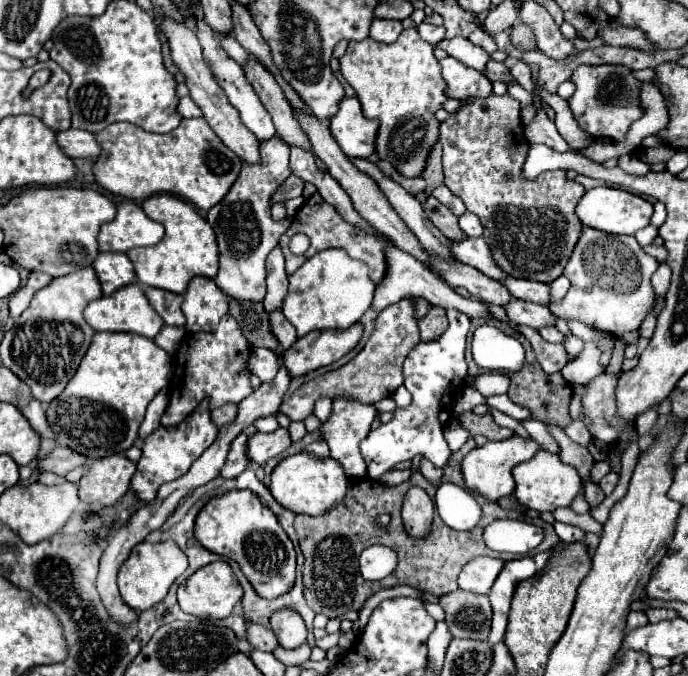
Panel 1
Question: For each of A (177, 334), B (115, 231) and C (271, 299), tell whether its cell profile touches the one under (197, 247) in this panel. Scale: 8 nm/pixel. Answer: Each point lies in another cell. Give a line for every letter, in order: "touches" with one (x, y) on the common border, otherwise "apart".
A: apart
B: touches (151, 220)
C: apart

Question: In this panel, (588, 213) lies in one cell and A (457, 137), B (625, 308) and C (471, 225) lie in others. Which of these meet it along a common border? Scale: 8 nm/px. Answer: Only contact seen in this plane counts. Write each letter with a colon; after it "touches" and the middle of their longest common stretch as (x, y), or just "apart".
A: touches (575, 211)
B: touches (607, 232)
C: apart

